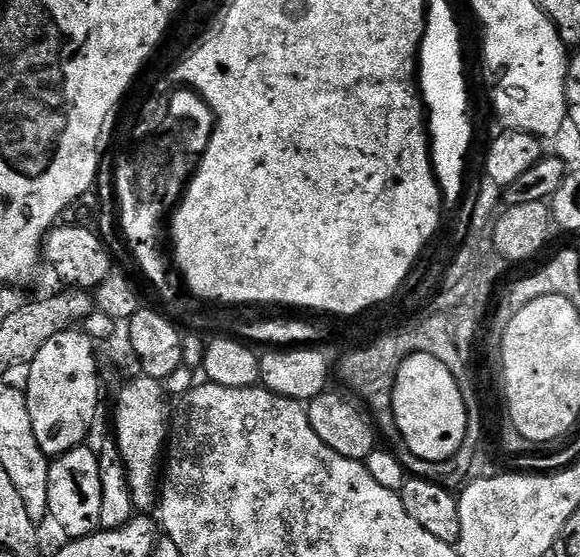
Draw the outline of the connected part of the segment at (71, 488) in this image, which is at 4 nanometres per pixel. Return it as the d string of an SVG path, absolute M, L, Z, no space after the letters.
M78 446L68 451L64 456L55 458L49 467L49 481L47 495L49 499L49 518L60 527L65 534L64 537L71 540L78 540L97 532L100 527L101 512L101 484L98 463L98 453L90 449L91 446Z

